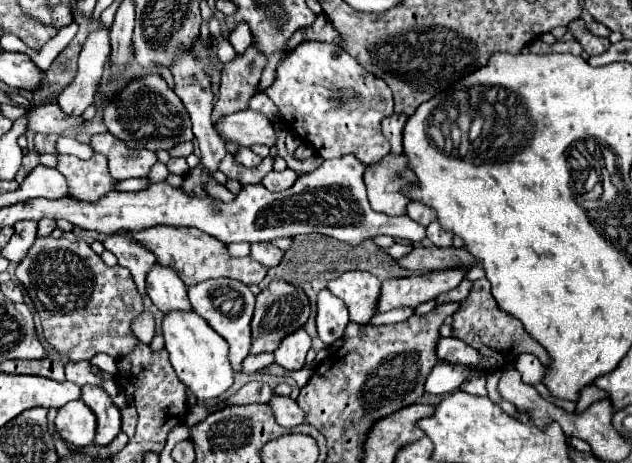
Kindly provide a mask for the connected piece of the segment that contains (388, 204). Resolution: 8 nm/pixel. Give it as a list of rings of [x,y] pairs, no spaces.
[[[385,155],[383,161],[371,165],[365,175],[371,207],[385,215],[405,215],[409,199],[401,193],[401,187],[411,181],[415,181],[415,175],[407,169],[407,159],[403,159],[403,155]]]

